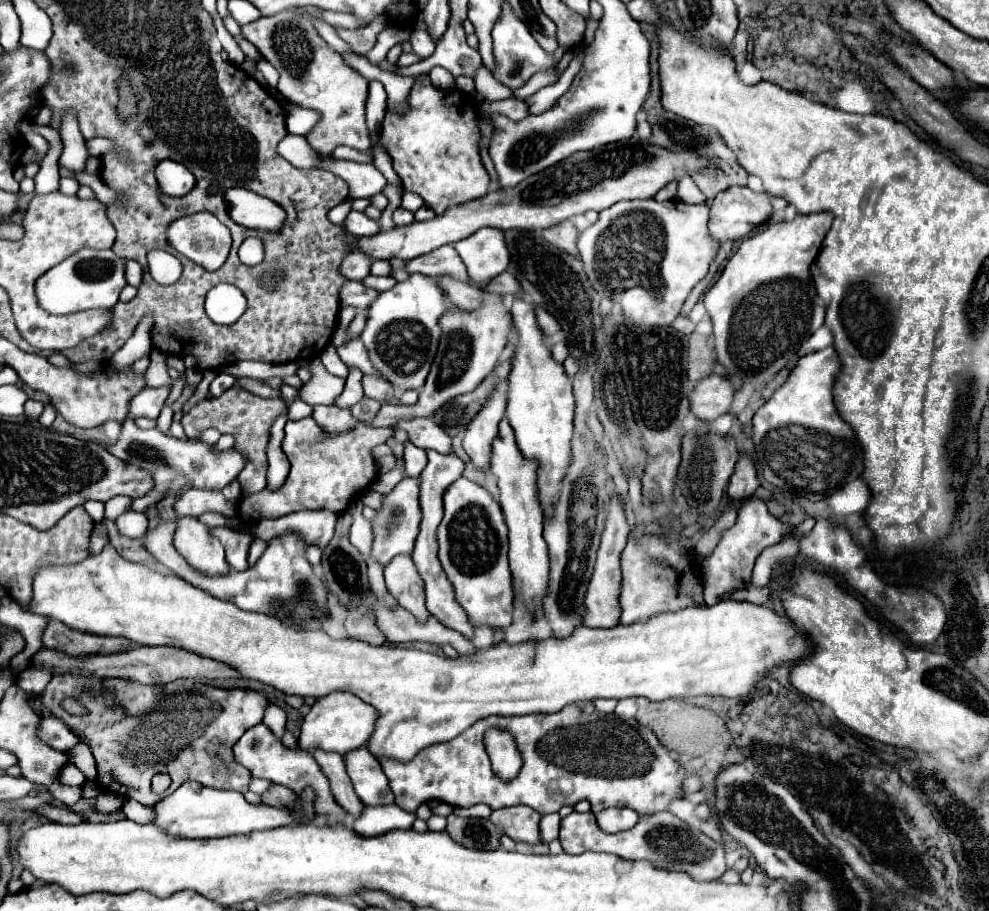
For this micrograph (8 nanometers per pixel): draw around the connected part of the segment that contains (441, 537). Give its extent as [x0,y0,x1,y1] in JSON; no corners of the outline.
[438,478,514,628]

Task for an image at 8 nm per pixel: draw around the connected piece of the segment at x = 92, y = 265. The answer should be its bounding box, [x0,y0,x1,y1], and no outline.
[36,248,126,314]

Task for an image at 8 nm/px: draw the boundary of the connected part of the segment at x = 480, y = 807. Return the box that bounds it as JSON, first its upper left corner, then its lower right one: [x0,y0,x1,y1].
[454,804,492,818]

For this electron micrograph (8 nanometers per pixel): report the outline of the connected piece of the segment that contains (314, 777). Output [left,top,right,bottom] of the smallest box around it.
[232,724,346,826]

